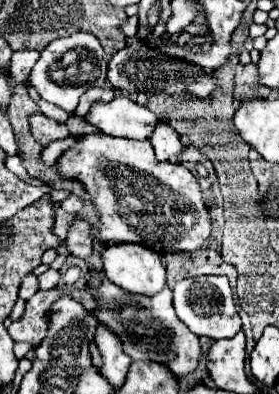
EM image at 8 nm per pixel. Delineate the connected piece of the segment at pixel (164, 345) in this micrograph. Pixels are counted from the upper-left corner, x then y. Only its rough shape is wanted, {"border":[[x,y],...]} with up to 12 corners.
{"border":[[104,279],[96,317],[132,359],[196,371],[200,339],[170,287],[134,297]]}

